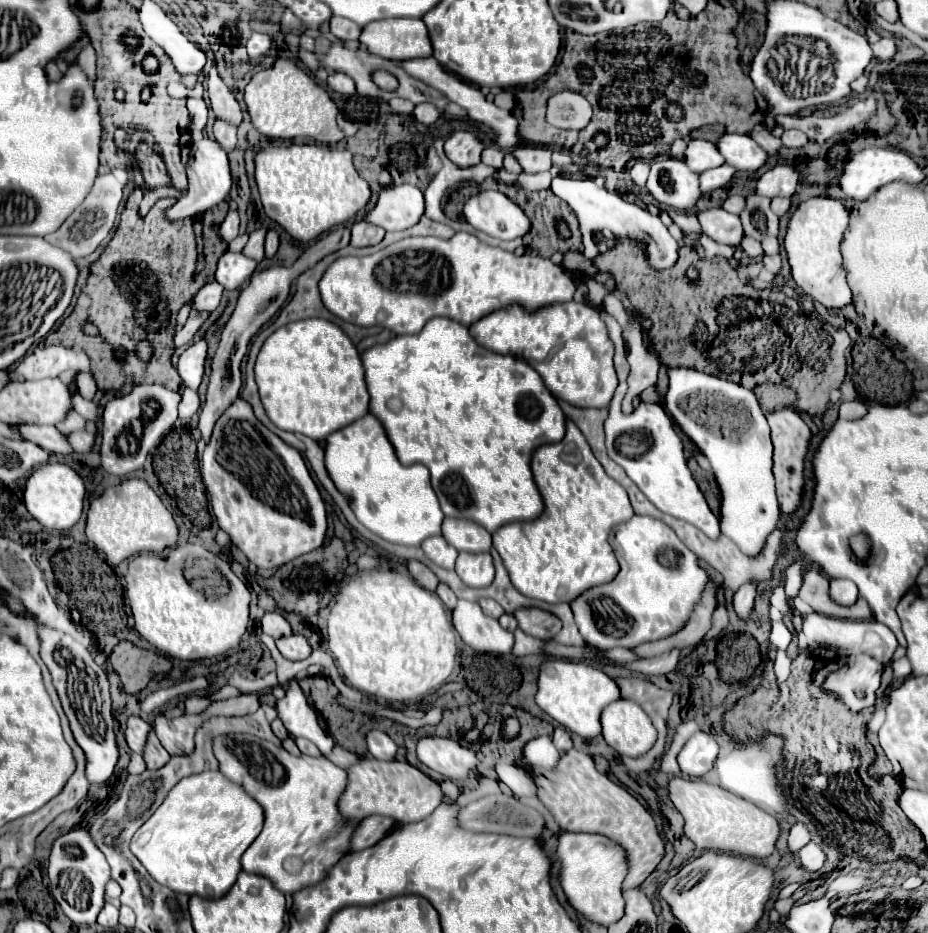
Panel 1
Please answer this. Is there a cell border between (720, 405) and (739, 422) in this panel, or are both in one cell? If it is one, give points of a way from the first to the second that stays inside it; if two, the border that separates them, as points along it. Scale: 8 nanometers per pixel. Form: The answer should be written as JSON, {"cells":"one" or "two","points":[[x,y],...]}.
{"cells":"one","points":[[726,416]]}

